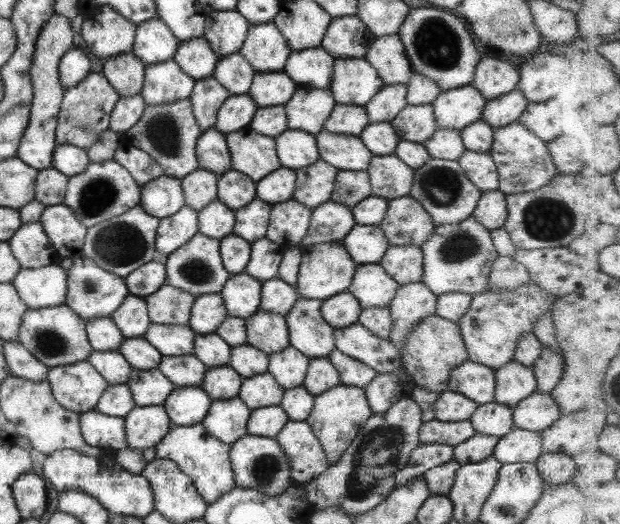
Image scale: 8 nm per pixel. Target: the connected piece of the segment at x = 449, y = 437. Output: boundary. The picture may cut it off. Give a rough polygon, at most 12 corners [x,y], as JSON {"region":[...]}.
{"region":[[470,421],[422,423],[420,443],[456,446],[474,435]]}

